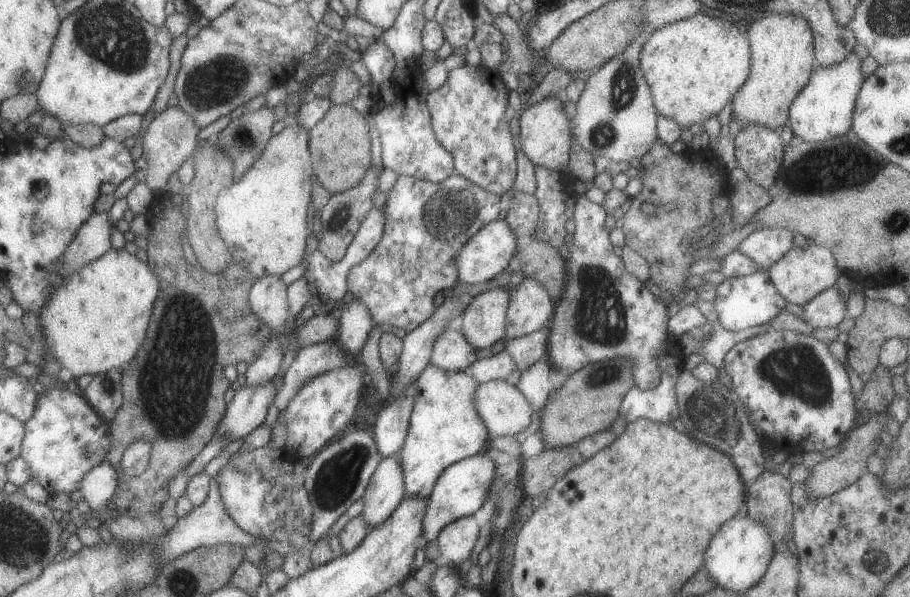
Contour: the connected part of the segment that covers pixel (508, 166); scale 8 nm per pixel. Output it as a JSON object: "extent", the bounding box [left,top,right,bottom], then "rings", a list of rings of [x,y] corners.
{"extent":[425,64,516,196],"rings":[[[465,64],[460,68],[447,71],[444,83],[439,88],[427,93],[425,101],[435,138],[453,157],[454,172],[491,194],[504,196],[513,187],[516,172],[515,138],[505,119],[508,90],[504,82],[497,74],[485,67]]]}

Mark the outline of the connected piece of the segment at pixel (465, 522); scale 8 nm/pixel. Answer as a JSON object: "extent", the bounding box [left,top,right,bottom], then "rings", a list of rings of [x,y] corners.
{"extent":[436,515,478,567],"rings":[[[473,515],[449,521],[436,536],[440,560],[462,567],[477,540],[478,529]]]}

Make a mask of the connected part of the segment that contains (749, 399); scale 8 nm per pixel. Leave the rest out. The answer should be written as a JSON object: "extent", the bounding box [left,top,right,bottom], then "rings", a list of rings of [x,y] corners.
{"extent":[721,330,858,452],"rings":[[[769,330],[762,335],[753,335],[745,340],[739,341],[734,344],[724,356],[724,363],[721,371],[730,376],[733,390],[742,402],[742,406],[747,406],[750,416],[748,419],[753,420],[752,426],[761,429],[765,438],[773,444],[774,448],[783,449],[785,444],[793,445],[798,442],[801,445],[803,452],[806,451],[819,451],[831,448],[832,446],[841,446],[843,444],[848,432],[853,429],[858,423],[856,407],[856,400],[851,395],[851,386],[849,385],[849,378],[843,365],[829,352],[828,346],[819,340],[815,333],[810,335],[800,334],[796,331],[783,331],[783,330]]]}

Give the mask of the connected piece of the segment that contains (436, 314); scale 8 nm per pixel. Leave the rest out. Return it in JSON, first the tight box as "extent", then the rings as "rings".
{"extent":[391,295,468,398],"rings":[[[465,295],[445,297],[442,304],[434,308],[431,316],[421,322],[415,330],[406,333],[402,340],[402,351],[399,355],[397,371],[391,383],[391,397],[395,398],[399,393],[404,391],[404,388],[413,379],[417,378],[418,374],[429,364],[428,360],[434,345],[435,339],[448,328],[448,324],[457,317],[461,317],[465,310],[468,298]]]}

